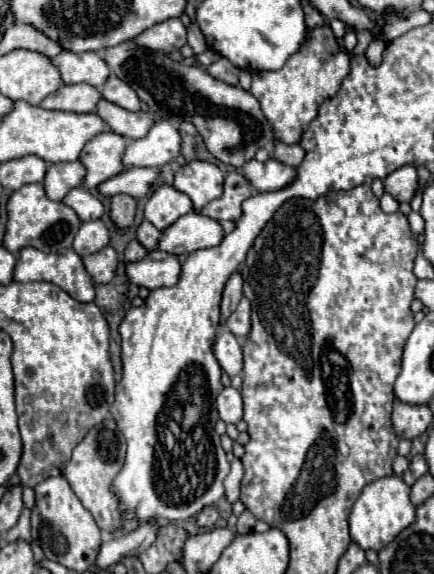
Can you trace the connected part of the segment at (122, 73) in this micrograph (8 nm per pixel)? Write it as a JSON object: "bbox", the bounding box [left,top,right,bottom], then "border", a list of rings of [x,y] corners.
{"bbox":[104,43,274,169],"border":[[[122,43],[106,49],[104,61],[118,79],[126,81],[138,93],[156,117],[192,123],[204,139],[208,151],[222,163],[230,163],[238,169],[246,161],[254,159],[258,149],[266,149],[274,141],[274,127],[270,127],[270,121],[264,119],[260,103],[240,85],[222,83],[196,65],[182,65],[164,53],[154,53],[134,43]]]}

